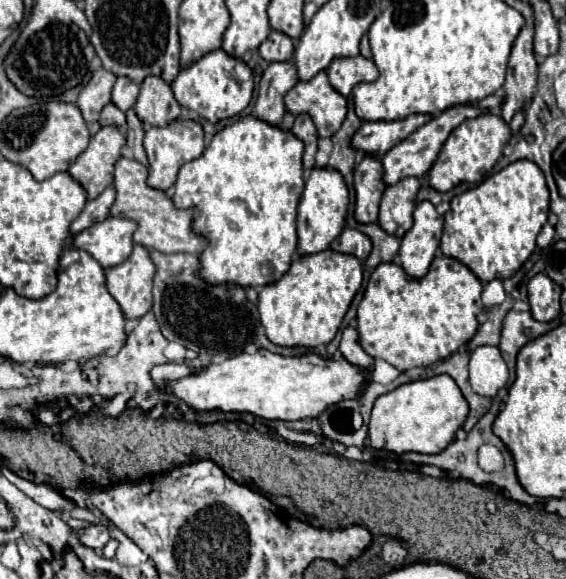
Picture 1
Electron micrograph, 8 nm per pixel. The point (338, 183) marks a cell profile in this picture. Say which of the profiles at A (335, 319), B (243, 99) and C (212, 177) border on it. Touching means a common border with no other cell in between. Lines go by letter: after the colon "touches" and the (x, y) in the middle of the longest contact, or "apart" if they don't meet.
A: touches (313, 253)
B: apart
C: touches (296, 218)

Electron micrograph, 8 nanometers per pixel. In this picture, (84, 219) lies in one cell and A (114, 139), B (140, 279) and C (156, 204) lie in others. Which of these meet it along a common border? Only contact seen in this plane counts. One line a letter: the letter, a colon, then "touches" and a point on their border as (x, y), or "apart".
A: touches (99, 194)
B: apart
C: touches (114, 199)

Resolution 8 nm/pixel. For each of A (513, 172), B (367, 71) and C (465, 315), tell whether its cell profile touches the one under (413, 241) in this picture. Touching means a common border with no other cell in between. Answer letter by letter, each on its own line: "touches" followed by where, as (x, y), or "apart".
A: touches (442, 231)
B: apart
C: touches (415, 277)

